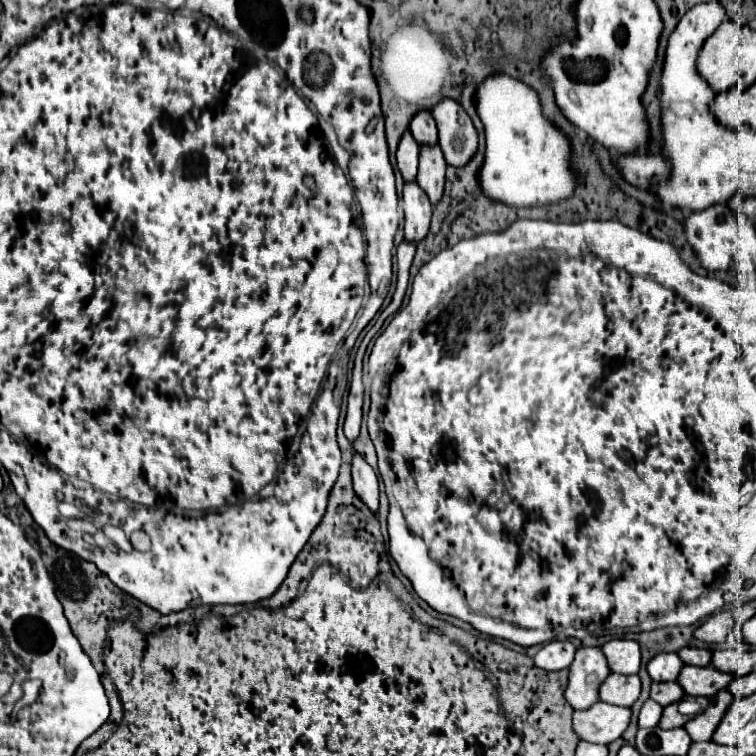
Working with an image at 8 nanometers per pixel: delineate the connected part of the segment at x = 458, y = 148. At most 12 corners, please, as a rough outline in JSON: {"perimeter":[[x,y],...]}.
{"perimeter":[[442,98],[432,116],[438,144],[452,166],[478,148],[466,110]]}

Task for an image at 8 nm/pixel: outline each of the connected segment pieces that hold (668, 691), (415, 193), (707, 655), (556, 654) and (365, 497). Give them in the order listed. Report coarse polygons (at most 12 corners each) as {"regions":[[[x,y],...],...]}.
{"regions":[[[652,682],[650,698],[660,706],[680,702],[678,682]],[[406,182],[404,238],[420,242],[430,228],[432,204],[418,182]],[[684,648],[682,662],[708,666],[712,652],[706,648]],[[552,640],[534,656],[544,670],[564,670],[574,660],[576,646]],[[358,452],[352,458],[356,494],[378,510],[378,478]]]}

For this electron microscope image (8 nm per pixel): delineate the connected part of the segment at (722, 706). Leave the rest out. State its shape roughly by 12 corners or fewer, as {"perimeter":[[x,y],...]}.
{"perimeter":[[726,688],[688,726],[694,742],[710,740],[734,702]]}

